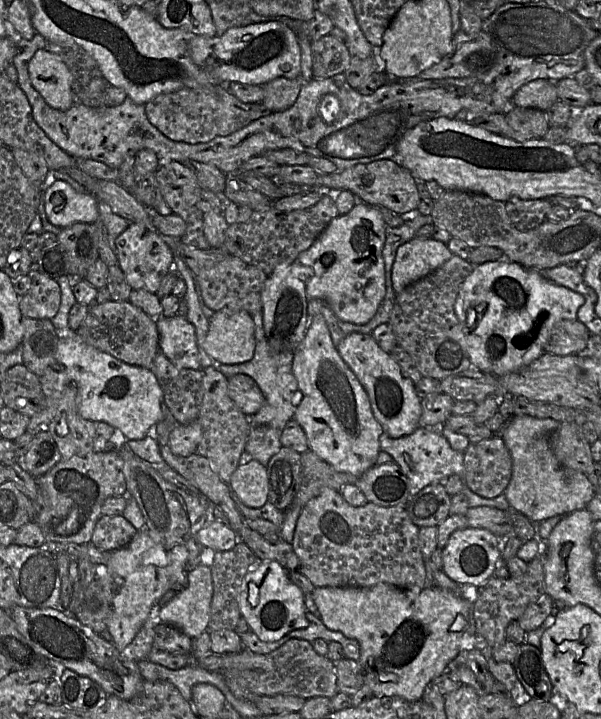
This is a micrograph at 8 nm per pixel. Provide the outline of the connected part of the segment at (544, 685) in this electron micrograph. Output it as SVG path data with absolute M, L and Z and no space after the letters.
M527 642L522 643L512 665L519 681L531 698L550 700L553 685L545 669L541 649Z

